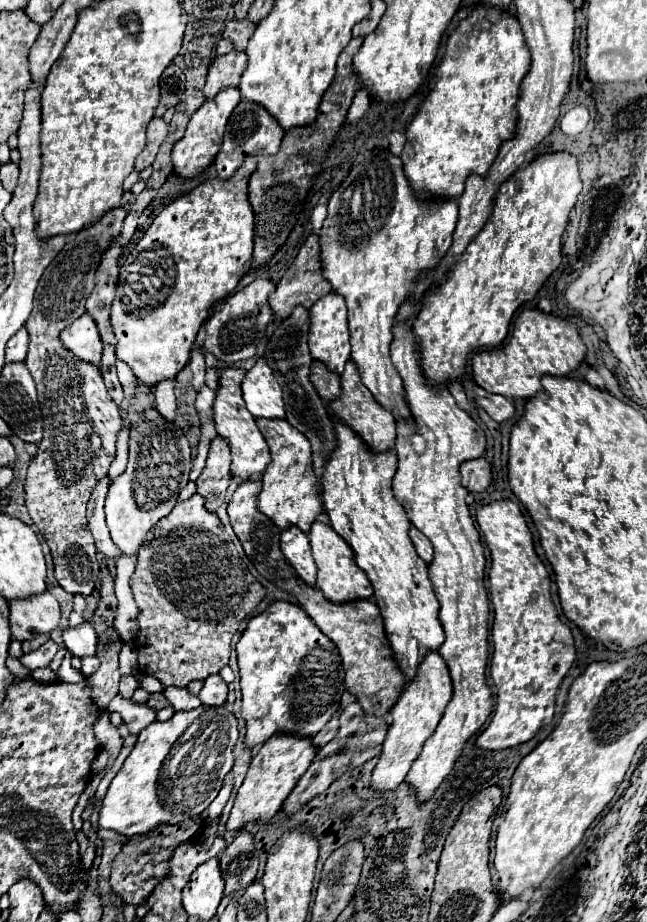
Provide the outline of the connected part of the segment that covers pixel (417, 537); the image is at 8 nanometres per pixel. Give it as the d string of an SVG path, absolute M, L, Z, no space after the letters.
M410 528L410 540L414 542L414 548L416 548L416 552L426 560L426 562L430 562L432 560L432 542L418 530L418 528Z

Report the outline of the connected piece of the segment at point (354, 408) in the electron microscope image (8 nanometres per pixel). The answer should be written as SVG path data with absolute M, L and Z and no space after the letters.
M352 360L346 362L346 368L344 368L344 374L342 374L342 394L330 402L330 412L344 420L360 438L364 438L364 442L368 444L370 450L374 452L382 452L382 450L388 450L388 448L394 448L394 440L396 440L396 420L392 416L390 410L386 410L384 406L380 406L372 392L362 384L360 380L360 374L358 374L358 368Z

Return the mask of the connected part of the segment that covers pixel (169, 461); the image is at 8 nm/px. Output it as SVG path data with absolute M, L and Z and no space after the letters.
M146 410L138 418L130 434L128 468L110 484L106 496L106 524L110 536L128 556L138 554L146 534L176 506L178 492L186 486L192 468L190 444L178 426L166 422L158 410Z

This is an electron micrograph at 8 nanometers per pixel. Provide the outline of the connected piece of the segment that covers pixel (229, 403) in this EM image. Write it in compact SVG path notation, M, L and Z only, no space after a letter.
M224 368L220 372L220 386L214 400L214 424L218 434L228 442L228 448L232 454L232 468L230 468L232 474L242 480L248 480L248 478L258 478L264 472L264 468L270 462L270 450L264 436L256 428L254 416L244 406L242 392L240 392L240 382L244 374L246 370L242 368Z

